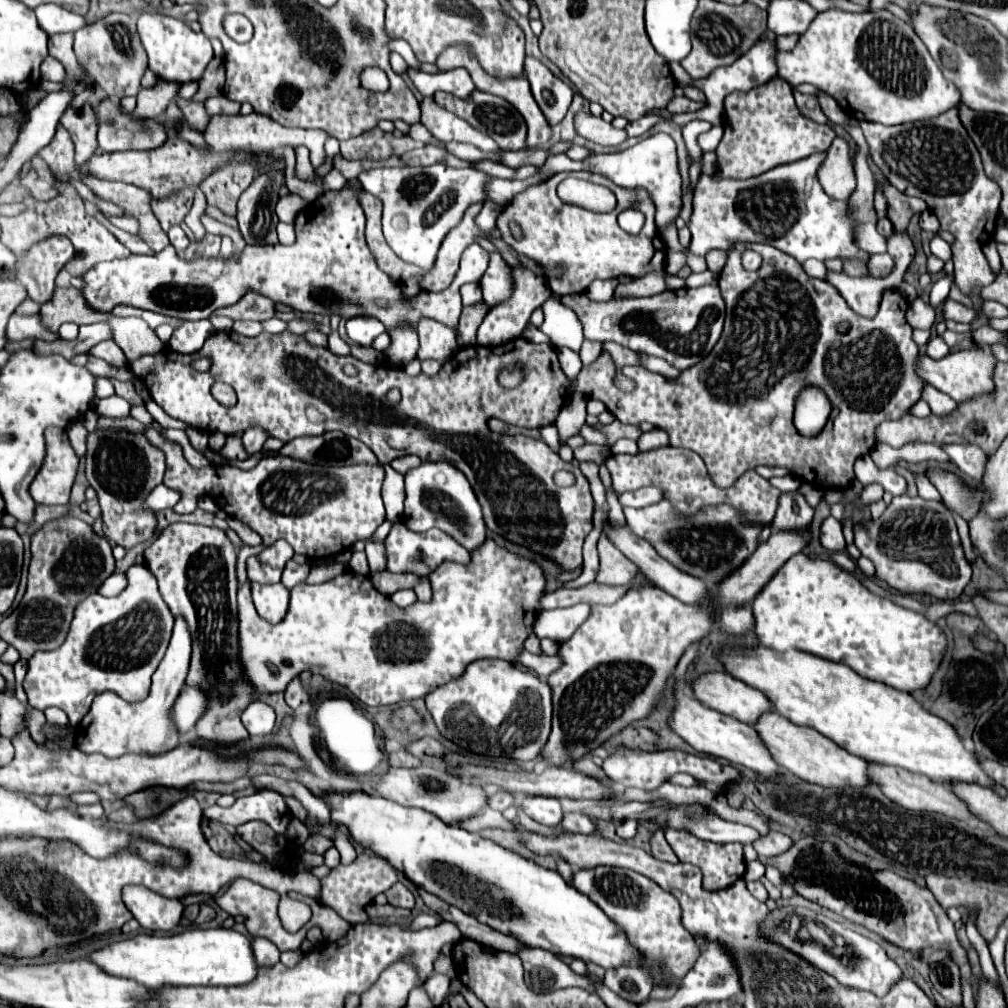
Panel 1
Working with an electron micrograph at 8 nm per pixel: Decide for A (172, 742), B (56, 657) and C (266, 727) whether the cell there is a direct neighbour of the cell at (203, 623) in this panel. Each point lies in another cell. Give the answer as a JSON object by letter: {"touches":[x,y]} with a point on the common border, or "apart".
{"A":{"touches":[190,645]},"B":{"touches":[158,590]},"C":{"touches":[242,712]}}

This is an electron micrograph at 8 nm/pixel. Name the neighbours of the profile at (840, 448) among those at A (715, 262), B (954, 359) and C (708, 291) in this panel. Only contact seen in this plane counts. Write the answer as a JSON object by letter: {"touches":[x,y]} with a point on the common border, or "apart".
{"A":{"touches":[724,264]},"B":{"touches":[918,370]},"C":{"touches":[720,332]}}

